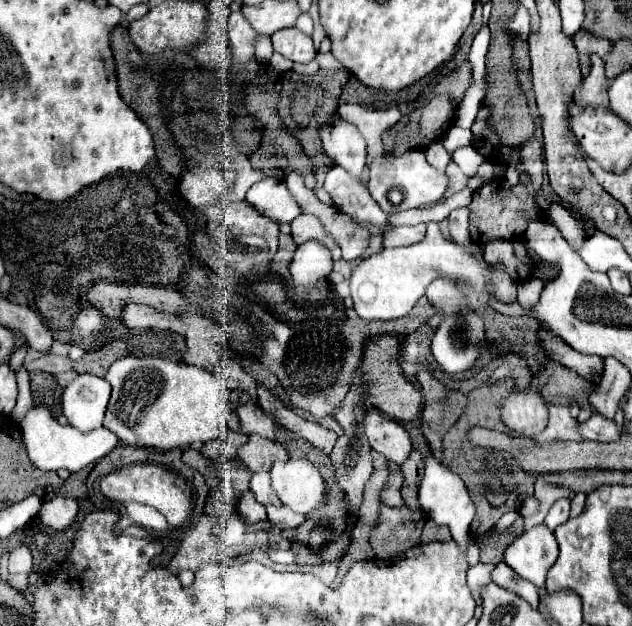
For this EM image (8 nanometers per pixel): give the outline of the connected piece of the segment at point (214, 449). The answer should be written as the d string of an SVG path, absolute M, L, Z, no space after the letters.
M220 438L218 439L212 439L212 441L209 441L205 443L200 450L200 452L207 458L214 460L218 456L221 455L220 452L220 446L223 444L224 441L222 441Z

